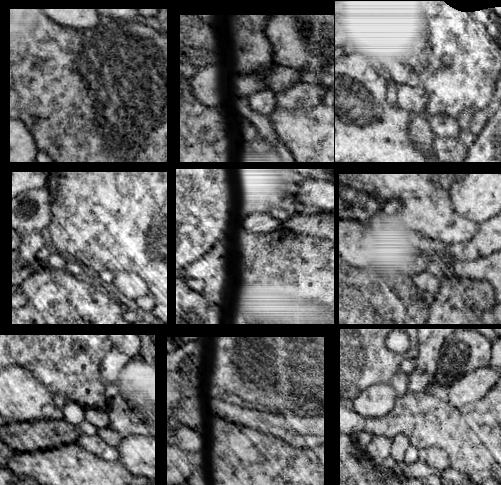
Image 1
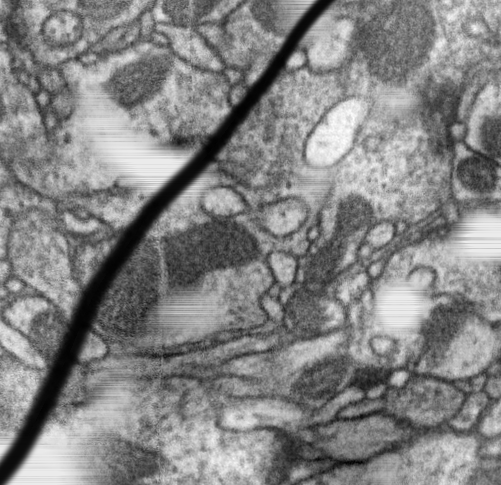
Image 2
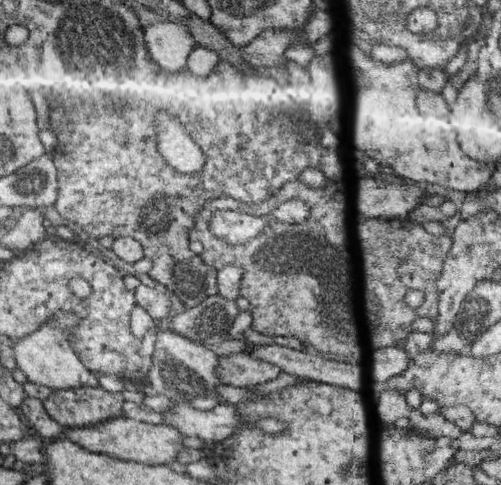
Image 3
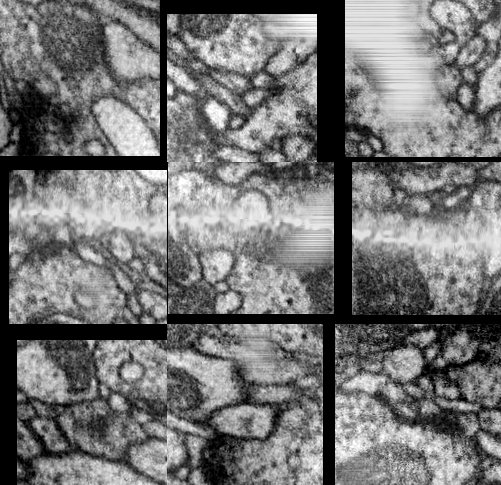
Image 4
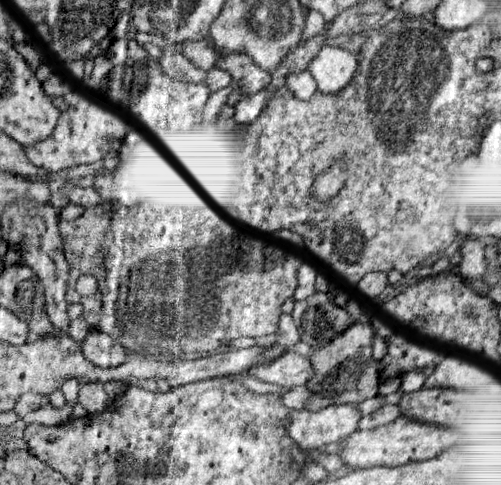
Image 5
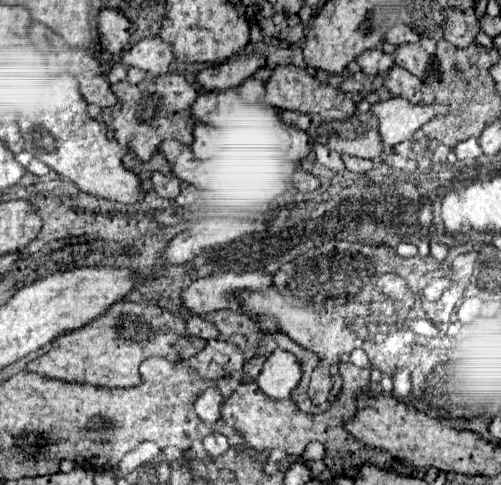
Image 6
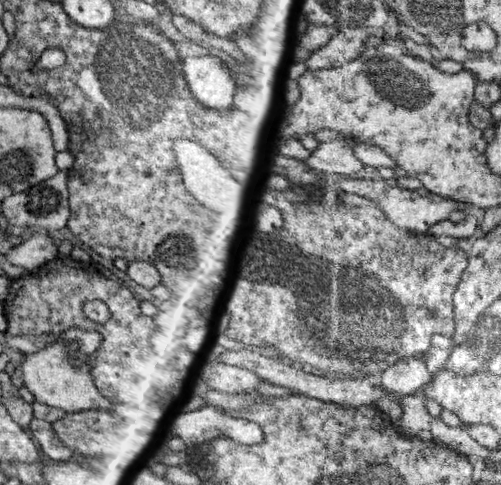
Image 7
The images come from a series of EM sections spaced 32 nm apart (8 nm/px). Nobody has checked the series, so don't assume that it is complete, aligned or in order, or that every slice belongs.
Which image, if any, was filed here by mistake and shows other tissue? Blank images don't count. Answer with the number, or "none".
6

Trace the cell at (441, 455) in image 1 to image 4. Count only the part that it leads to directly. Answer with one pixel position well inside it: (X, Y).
(498, 423)

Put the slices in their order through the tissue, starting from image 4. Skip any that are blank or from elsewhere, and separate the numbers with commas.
4, 2, 7, 3, 5, 1

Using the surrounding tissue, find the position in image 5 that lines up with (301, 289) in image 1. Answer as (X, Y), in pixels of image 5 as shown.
(178, 243)

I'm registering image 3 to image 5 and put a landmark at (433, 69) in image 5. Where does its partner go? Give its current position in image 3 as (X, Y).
(70, 40)

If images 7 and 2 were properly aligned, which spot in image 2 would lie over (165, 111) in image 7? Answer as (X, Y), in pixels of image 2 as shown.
(369, 73)

